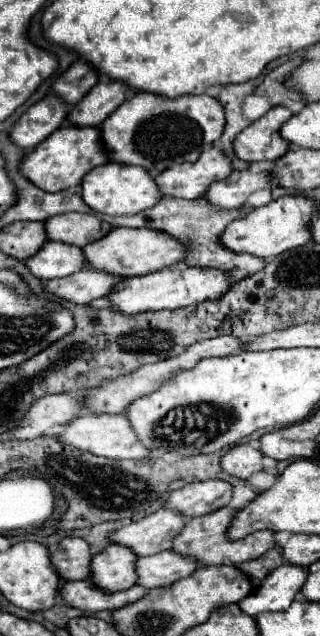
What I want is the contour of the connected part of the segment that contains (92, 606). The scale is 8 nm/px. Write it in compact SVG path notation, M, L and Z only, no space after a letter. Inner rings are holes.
M66 581L60 583L60 599L64 605L80 609L84 613L98 613L98 611L114 611L120 609L132 601L138 601L140 595L144 595L144 587L130 587L128 591L120 591L116 595L108 595L106 591L100 591L88 581Z

